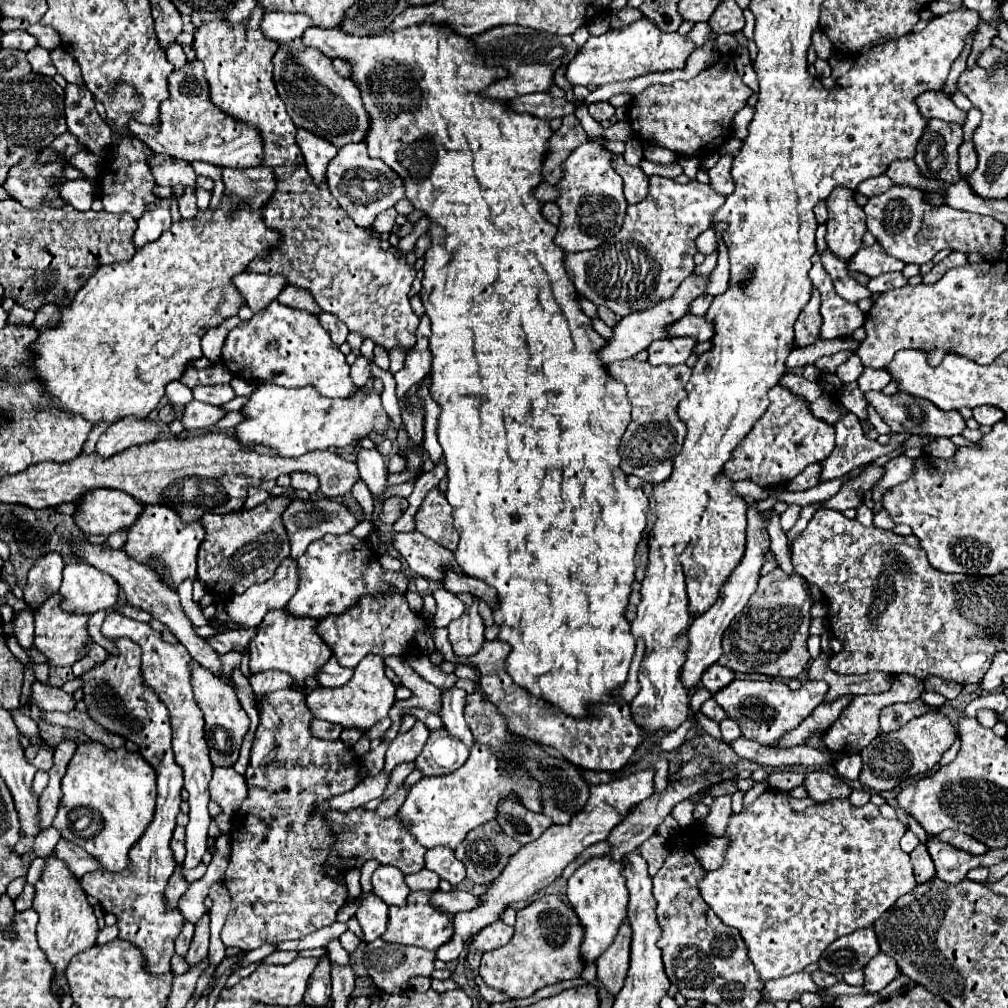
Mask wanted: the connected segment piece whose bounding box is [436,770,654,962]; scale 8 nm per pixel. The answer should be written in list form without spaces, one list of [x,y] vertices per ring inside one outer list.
[[[640,770],[632,776],[626,776],[626,778],[608,782],[608,784],[590,786],[590,802],[586,804],[586,810],[582,810],[582,814],[578,814],[578,818],[574,818],[574,822],[568,822],[564,826],[550,826],[538,840],[522,846],[514,856],[510,856],[506,868],[490,884],[490,888],[482,896],[478,896],[480,904],[468,912],[454,914],[454,920],[452,920],[454,934],[452,934],[450,942],[446,942],[444,946],[440,946],[436,950],[436,958],[442,962],[456,960],[460,956],[460,952],[464,950],[466,940],[470,936],[474,936],[478,930],[482,930],[484,926],[494,924],[500,918],[500,914],[506,910],[506,906],[532,898],[536,892],[540,892],[548,884],[552,884],[560,876],[560,872],[578,854],[582,854],[588,846],[606,840],[610,830],[626,818],[626,814],[630,812],[630,806],[640,804],[642,800],[652,796],[652,790],[654,790],[652,776],[654,776],[654,770]]]

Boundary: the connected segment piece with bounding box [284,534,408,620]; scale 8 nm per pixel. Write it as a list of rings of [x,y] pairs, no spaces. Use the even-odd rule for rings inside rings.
[[[350,534],[314,540],[306,554],[296,560],[298,566],[298,590],[286,604],[286,614],[294,618],[324,618],[326,614],[340,614],[352,608],[362,594],[386,592],[388,586],[394,586],[400,594],[408,590],[408,578],[402,572],[384,570],[376,558],[368,552],[366,540],[358,540]]]

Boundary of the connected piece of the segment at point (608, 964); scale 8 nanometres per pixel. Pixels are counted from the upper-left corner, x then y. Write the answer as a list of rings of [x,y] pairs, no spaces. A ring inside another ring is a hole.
[[[626,920],[620,926],[612,946],[602,954],[602,958],[596,960],[598,980],[602,982],[610,996],[616,996],[624,986],[628,974],[628,958],[630,958],[630,926]]]

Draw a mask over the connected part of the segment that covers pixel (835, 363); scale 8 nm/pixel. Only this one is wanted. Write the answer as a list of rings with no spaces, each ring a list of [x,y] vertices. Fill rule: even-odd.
[[[834,354],[834,356],[824,356],[824,358],[820,358],[820,360],[816,360],[814,362],[814,366],[822,372],[822,370],[828,370],[828,372],[834,372],[842,362],[846,362],[846,358],[848,358],[850,354]]]

